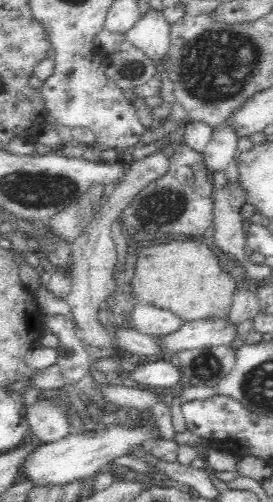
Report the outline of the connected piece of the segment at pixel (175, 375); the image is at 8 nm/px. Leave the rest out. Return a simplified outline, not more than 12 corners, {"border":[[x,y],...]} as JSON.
{"border":[[175,359],[138,365],[133,379],[173,391],[183,376]]}

